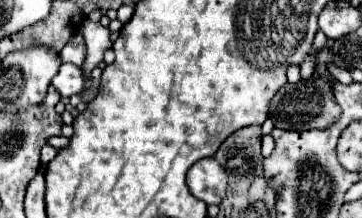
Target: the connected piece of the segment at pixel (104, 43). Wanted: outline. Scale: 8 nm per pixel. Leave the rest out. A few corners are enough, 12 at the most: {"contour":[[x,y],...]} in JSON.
{"contour":[[90,19],[82,23],[88,55],[82,65],[85,87],[70,97],[76,107],[91,85],[91,72],[112,47],[110,29]]}

